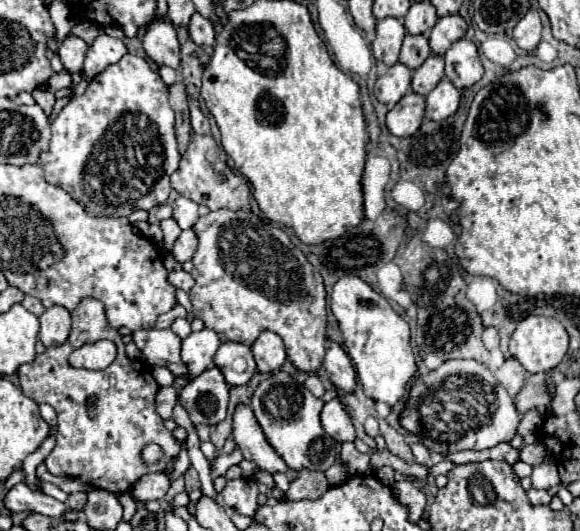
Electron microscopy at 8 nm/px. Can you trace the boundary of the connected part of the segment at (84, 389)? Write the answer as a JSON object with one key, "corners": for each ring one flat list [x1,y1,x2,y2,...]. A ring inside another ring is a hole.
{"corners":[[87,297,81,305,77,305,77,309,71,311,71,319,71,335,63,345,49,347,45,353,37,355,33,363,25,363,17,369,19,385,27,397,37,403,49,403,57,413,55,447,45,459,47,469,53,475,77,477,95,489,127,493,143,475,163,471,167,461,179,455,181,445,173,433,165,429,163,419,155,411,159,385,151,375,151,367,125,355,125,343,107,323,101,301],[99,339,109,339,117,345,117,357,107,369,73,369,67,363,71,351],[89,397,95,399,91,405],[149,443,159,445,163,451,163,457,157,463,145,463,141,459,141,451]]}

